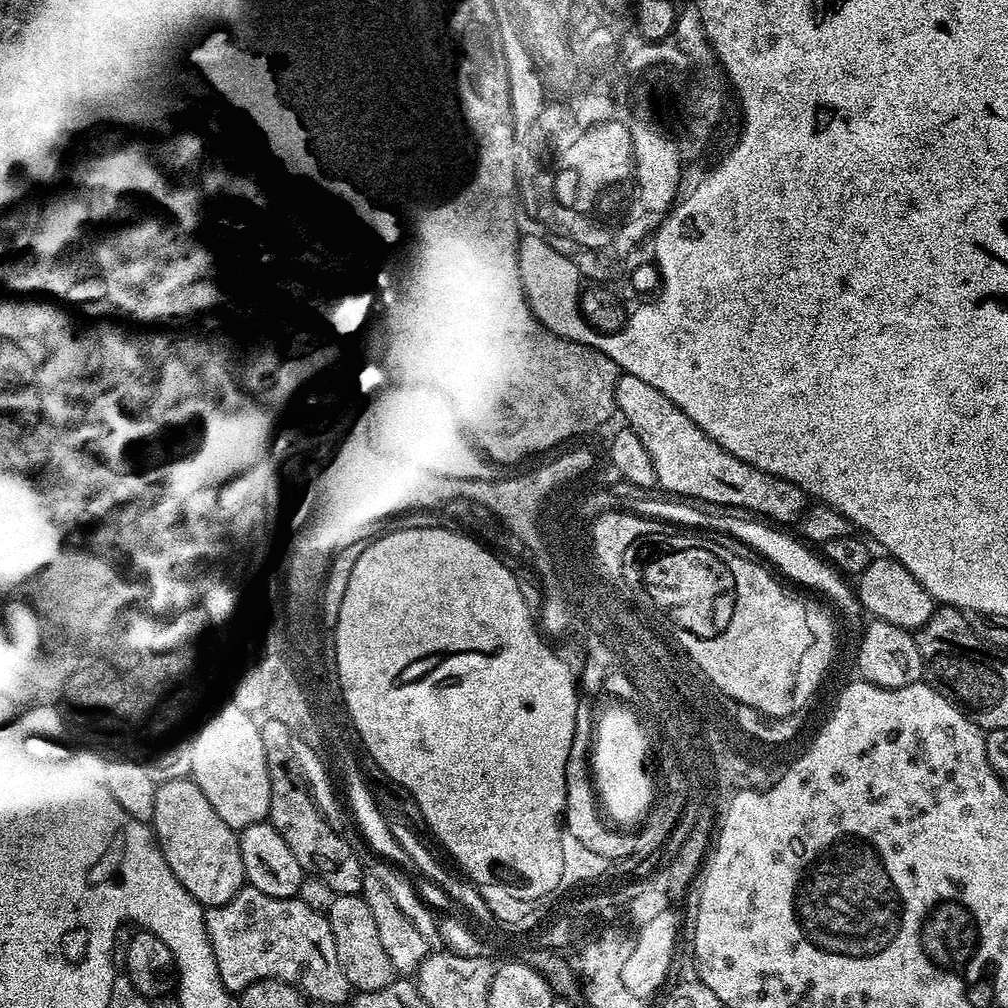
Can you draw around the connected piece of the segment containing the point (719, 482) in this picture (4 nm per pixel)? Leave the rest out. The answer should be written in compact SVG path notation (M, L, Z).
M621 375L620 383L616 385L616 406L619 415L628 419L625 420L627 427L636 432L642 446L646 446L654 462L657 485L661 489L664 487L668 492L677 492L680 495L677 497L691 498L708 506L725 504L728 510L745 508L748 511L745 513L755 514L780 526L788 526L784 524L801 519L806 508L806 494L801 488L734 458L714 443L682 409L674 406L670 398L651 388L644 380Z

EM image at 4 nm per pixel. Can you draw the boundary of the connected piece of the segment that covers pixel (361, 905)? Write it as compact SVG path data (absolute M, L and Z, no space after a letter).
M338 894L334 898L334 906L330 906L326 915L334 934L334 946L338 946L338 962L342 962L342 974L346 974L349 985L356 992L382 990L390 986L398 973L378 938L378 925L374 923L374 914L370 914L370 906L366 906L363 895Z

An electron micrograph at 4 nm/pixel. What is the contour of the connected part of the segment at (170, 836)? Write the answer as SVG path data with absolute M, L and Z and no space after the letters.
M191 779L175 780L157 787L154 814L150 824L170 870L176 875L180 885L202 906L220 908L223 904L229 904L238 895L241 888L245 887L239 835L230 826L226 826L226 822L222 822L222 818L218 818L214 806L210 806L210 802L206 798L206 794L202 794L202 790Z

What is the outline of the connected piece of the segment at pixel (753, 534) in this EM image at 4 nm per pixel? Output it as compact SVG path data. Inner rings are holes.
M656 498L651 501L650 508L653 513L657 512L657 514L661 516L656 515L661 521L673 520L674 523L685 524L688 528L713 528L716 532L725 532L726 535L730 536L730 538L736 542L738 542L741 536L744 536L744 539L739 542L741 545L747 546L748 548L752 547L754 551L761 552L761 554L765 556L763 559L767 561L769 565L777 564L790 579L797 580L798 583L805 584L808 588L817 588L822 595L829 596L829 598L840 607L842 615L861 615L862 609L860 607L859 595L857 595L853 589L851 592L851 590L844 585L847 583L845 583L817 553L816 557L815 554L812 553L815 551L813 551L811 547L805 546L795 535L793 535L794 537L787 536L787 534L784 533L787 531L781 530L776 526L769 526L764 522L757 522L752 518L744 518L748 520L742 521L741 524L736 524L735 518L732 517L735 515L724 514L728 516L715 516L715 514L712 513L715 511L705 510L703 507L693 506L688 502L676 503L680 504L671 504L668 500L657 500ZM691 506L696 508L691 508ZM703 510L708 512L703 512ZM755 522L760 524L755 524Z

